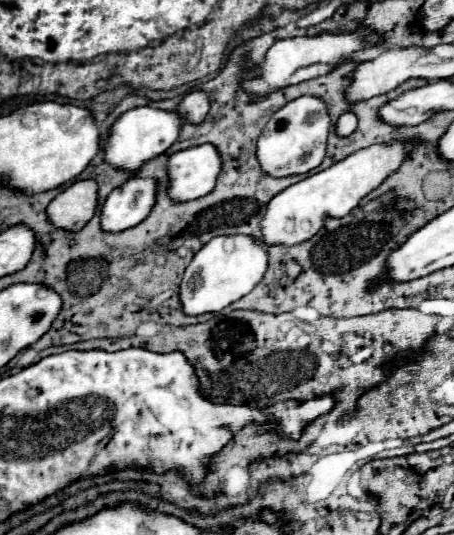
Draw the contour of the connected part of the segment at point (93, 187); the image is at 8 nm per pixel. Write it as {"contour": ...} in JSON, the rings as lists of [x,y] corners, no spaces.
{"contour":[[[77,180],[47,206],[47,218],[61,230],[81,230],[95,214],[97,184],[93,180]]]}

